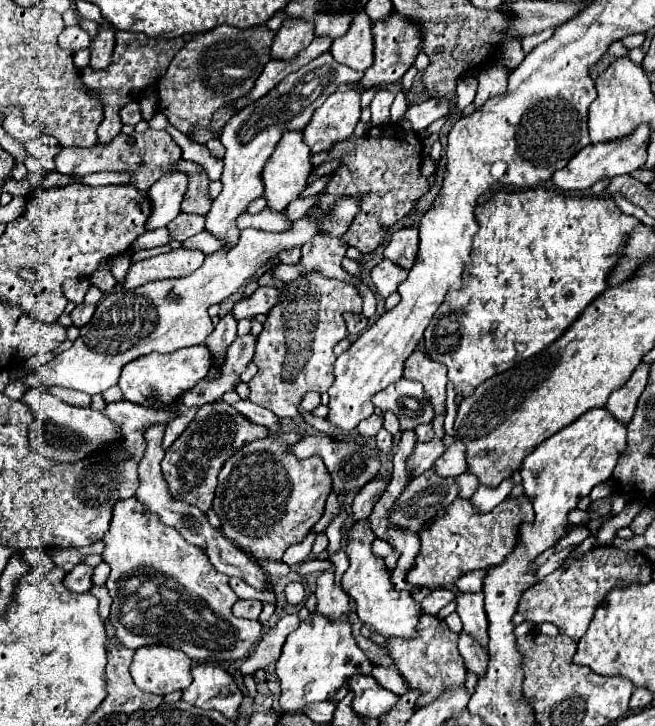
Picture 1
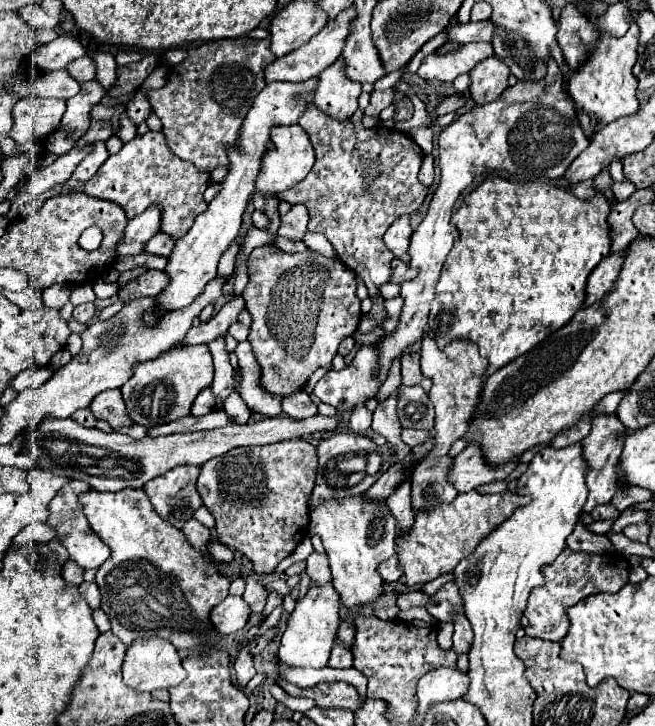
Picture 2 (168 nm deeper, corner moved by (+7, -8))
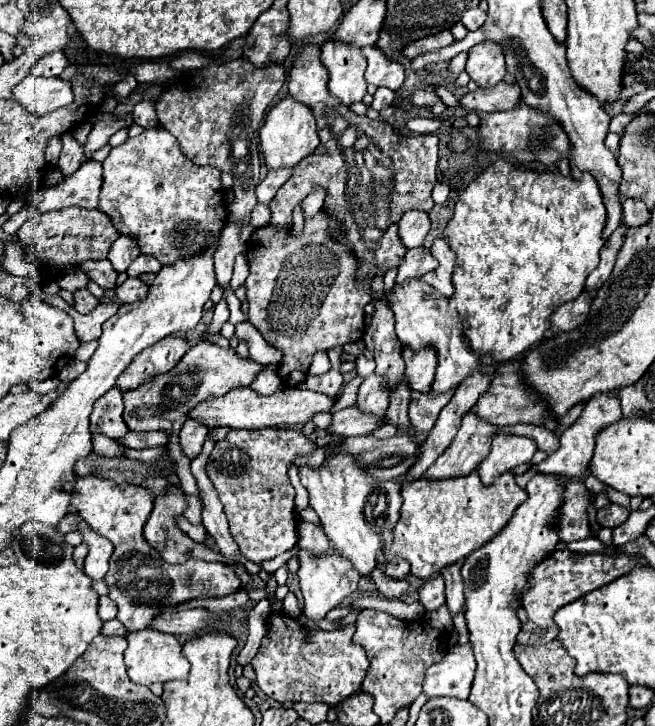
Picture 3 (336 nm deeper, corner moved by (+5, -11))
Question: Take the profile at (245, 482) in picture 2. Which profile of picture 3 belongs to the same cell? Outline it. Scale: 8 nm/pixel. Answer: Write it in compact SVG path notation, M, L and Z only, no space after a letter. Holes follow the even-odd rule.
M262 428L262 430L232 430L220 440L208 460L208 478L218 492L224 506L224 514L230 524L230 532L240 546L240 552L250 562L264 562L278 554L292 550L298 544L298 518L294 508L294 488L288 480L288 470L294 466L296 456L310 454L318 446L304 434L290 428Z

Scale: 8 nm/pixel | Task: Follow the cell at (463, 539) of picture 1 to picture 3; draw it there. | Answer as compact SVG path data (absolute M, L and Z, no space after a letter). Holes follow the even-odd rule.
M476 472L456 478L428 482L426 478L402 486L402 510L394 528L394 544L384 554L396 554L410 562L410 574L422 580L438 576L448 564L464 560L470 552L486 544L512 518L514 510L528 500L526 492L516 486L514 474L506 472L492 486L482 486Z

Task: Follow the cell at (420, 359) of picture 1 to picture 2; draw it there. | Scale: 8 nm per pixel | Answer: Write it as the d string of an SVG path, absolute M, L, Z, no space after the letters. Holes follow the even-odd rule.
M406 353L402 357L402 385L420 385L430 389L430 379L420 373L420 353Z

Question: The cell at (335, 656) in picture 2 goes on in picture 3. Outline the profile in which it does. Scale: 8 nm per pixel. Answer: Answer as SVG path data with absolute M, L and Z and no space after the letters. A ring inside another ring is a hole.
M272 612L268 616L268 632L262 640L260 652L254 656L252 666L256 670L256 684L264 694L278 702L324 702L336 706L348 696L360 692L366 670L370 666L364 648L352 642L354 624L332 630L316 632L308 642L298 620L286 612Z

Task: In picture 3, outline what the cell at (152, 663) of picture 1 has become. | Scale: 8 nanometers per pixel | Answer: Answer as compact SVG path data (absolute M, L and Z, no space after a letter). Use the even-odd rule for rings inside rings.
M140 630L140 632L130 632L128 636L128 648L124 650L124 664L128 670L128 676L136 684L164 684L172 680L184 680L190 672L190 664L182 654L182 646L174 634L158 632L158 630Z

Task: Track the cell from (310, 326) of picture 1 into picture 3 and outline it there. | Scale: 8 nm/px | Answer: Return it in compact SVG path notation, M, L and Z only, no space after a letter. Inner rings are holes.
M324 212L316 214L314 218L306 220L304 234L294 236L290 234L290 228L276 228L272 224L266 224L258 228L248 240L248 264L250 264L250 276L246 278L246 298L248 298L248 320L262 332L264 340L282 350L284 356L278 364L276 374L280 376L282 384L288 388L296 388L306 380L306 372L312 364L312 358L316 352L328 352L334 346L344 346L346 342L358 340L364 334L364 306L370 302L368 286L358 288L354 284L356 274L356 258L350 254L350 250L342 244L338 244L330 232L336 230L338 224L334 218L324 216Z

